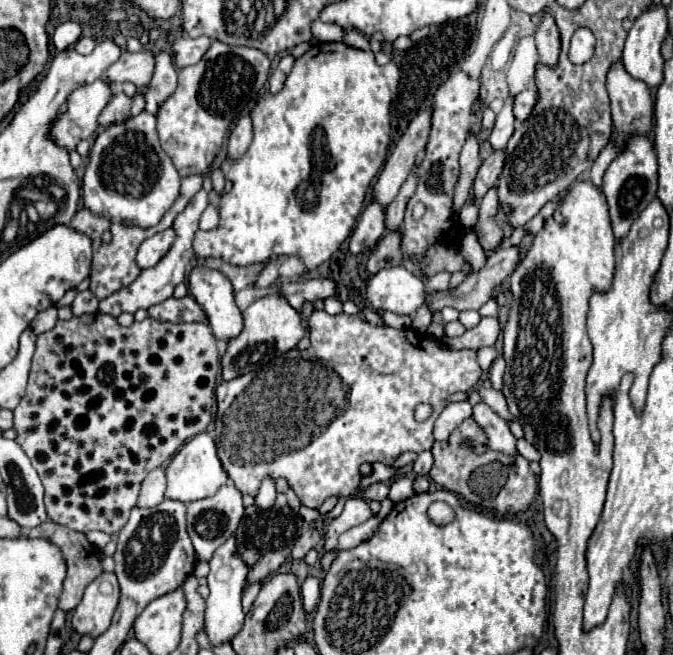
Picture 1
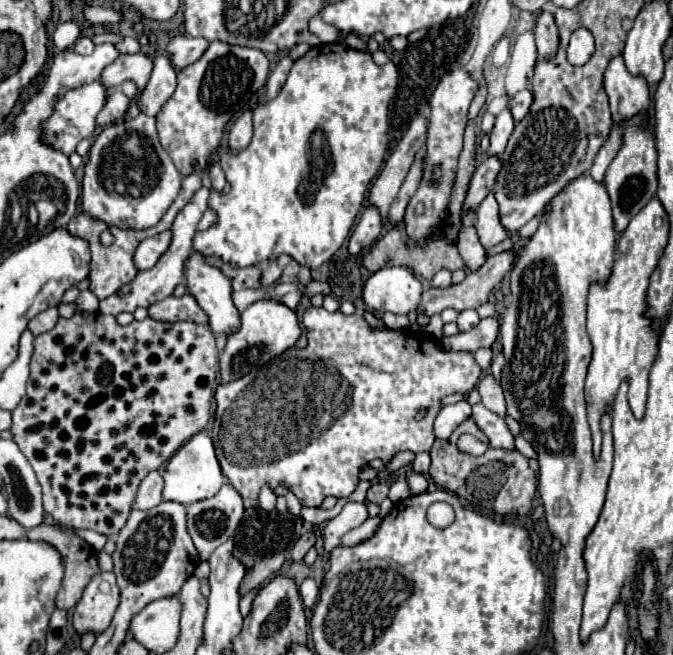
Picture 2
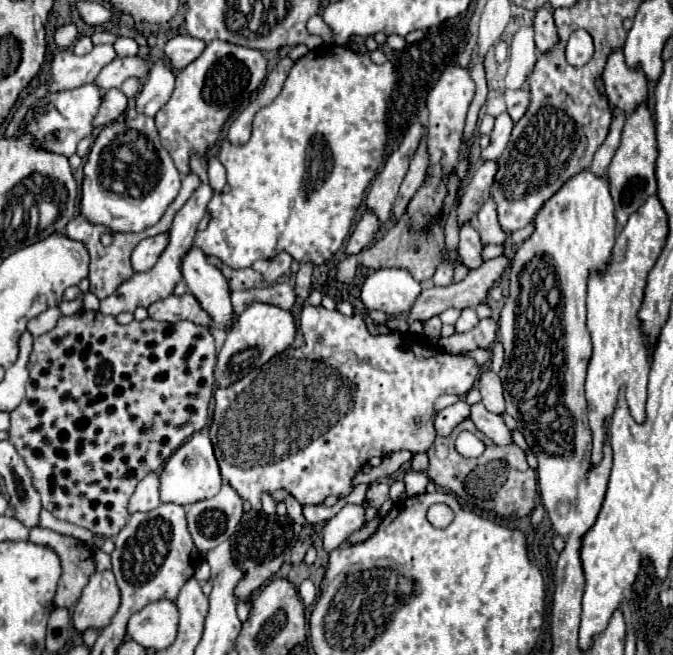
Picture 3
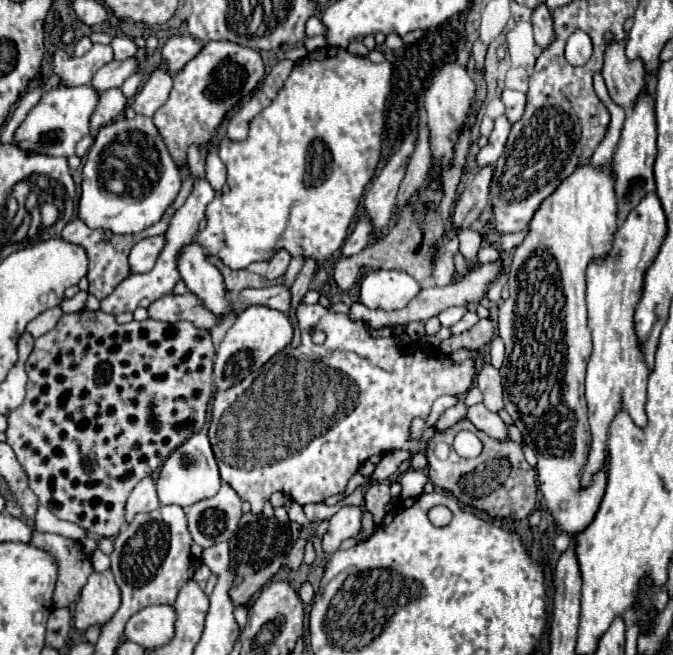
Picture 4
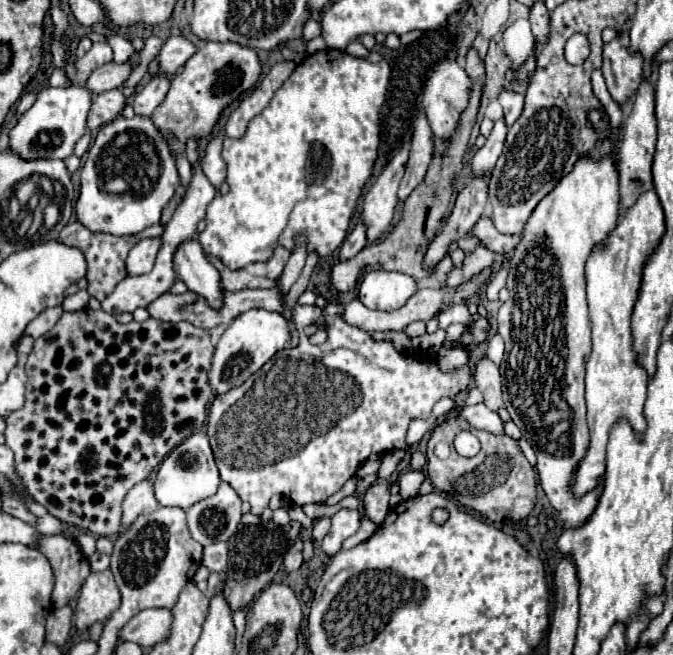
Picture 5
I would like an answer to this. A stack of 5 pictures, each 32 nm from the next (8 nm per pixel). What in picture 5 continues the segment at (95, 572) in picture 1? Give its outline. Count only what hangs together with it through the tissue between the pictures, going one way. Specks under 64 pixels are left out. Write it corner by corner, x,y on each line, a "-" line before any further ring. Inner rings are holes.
40,534
36,546
54,568
56,584
52,592
52,602
54,608
62,608
64,604
70,604
76,598
84,580
92,572
88,558
82,554
82,550
74,540
56,534
50,536

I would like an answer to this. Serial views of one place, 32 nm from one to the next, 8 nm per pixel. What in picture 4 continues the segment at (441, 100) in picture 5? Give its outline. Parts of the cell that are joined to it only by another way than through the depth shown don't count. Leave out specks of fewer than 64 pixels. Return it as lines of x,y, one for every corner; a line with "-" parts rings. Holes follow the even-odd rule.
444,64
442,70
434,76
430,88
426,90
426,100
424,100
424,106
428,110
428,130
432,132
434,170
444,168
444,164
452,160
452,152
456,148
456,136
460,136
460,128
464,128
464,120
472,100
474,100
474,80
468,76
468,70
458,64

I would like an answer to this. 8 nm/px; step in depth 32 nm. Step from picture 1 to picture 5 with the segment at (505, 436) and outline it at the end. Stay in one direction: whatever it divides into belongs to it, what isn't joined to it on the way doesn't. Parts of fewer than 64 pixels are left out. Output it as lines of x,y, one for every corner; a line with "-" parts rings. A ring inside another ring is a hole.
484,404
464,406
462,408
462,418
478,430
486,430
486,432
492,432
496,436
504,434
504,422
500,420
500,416
496,412
488,410

